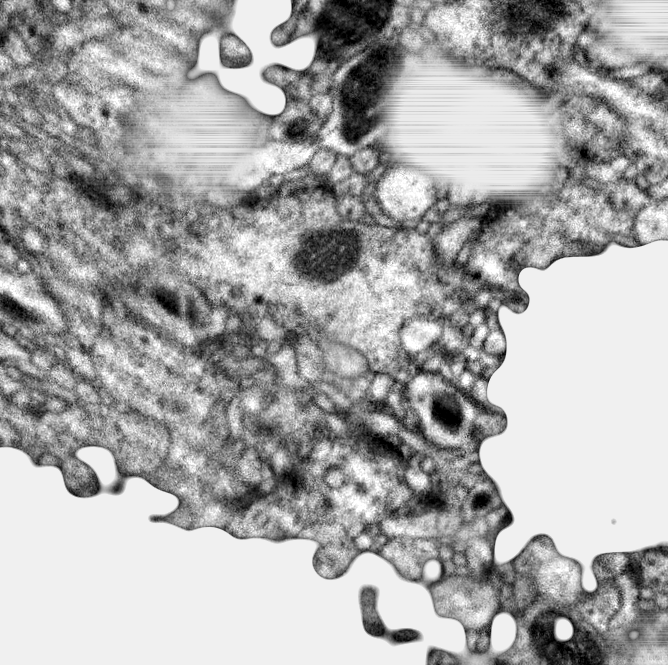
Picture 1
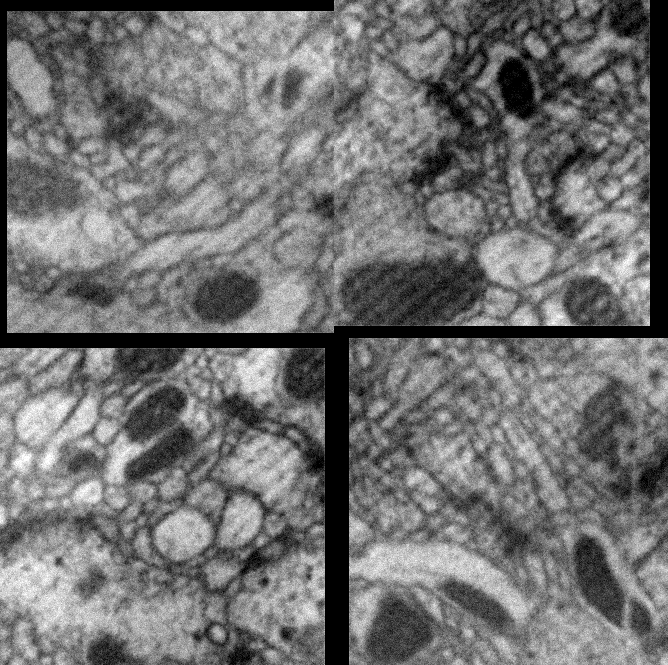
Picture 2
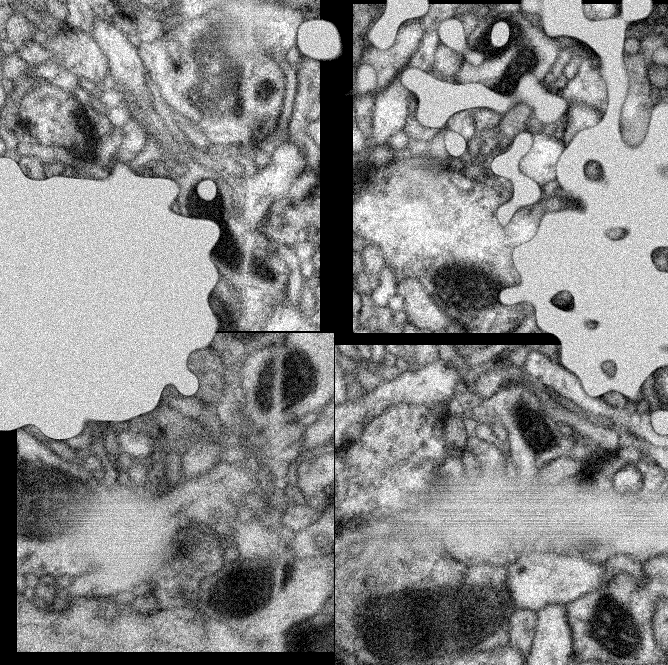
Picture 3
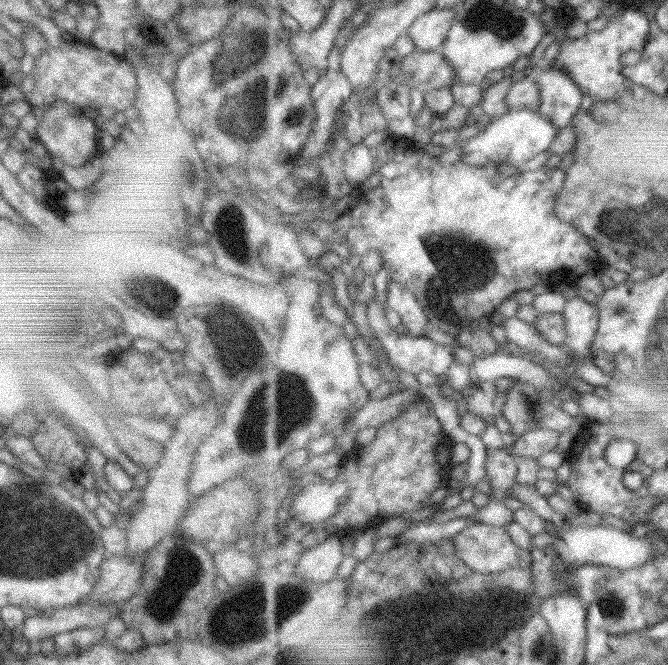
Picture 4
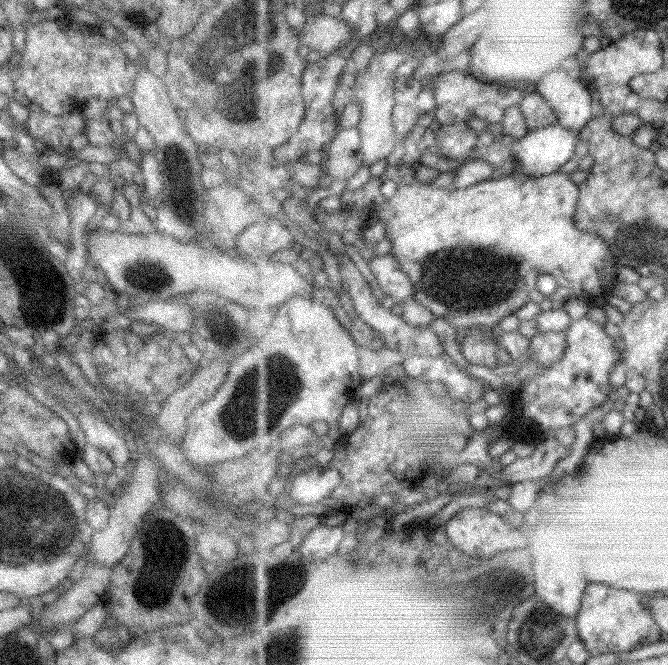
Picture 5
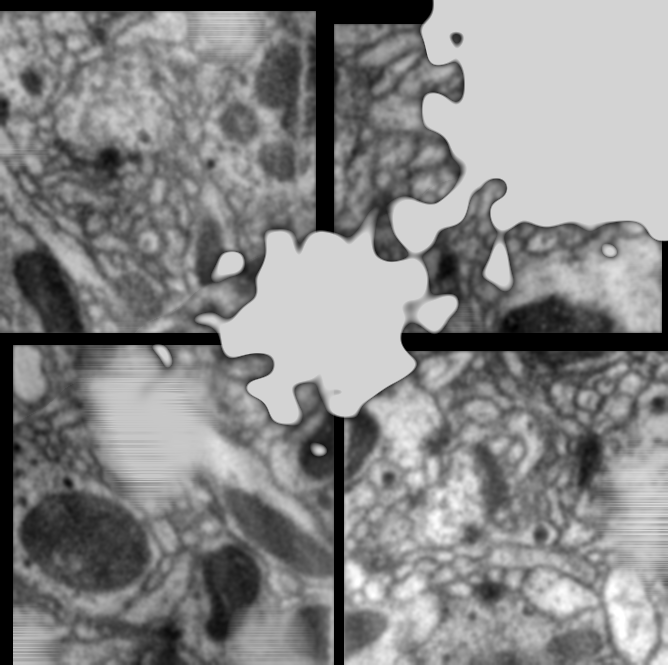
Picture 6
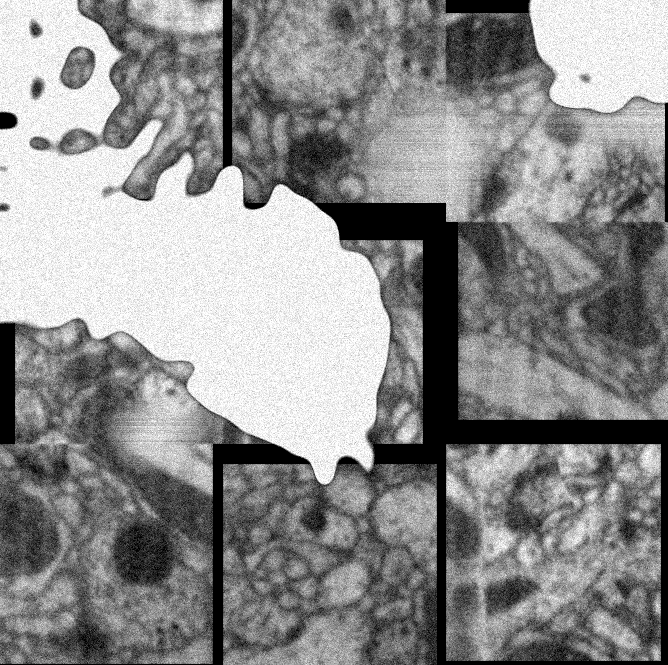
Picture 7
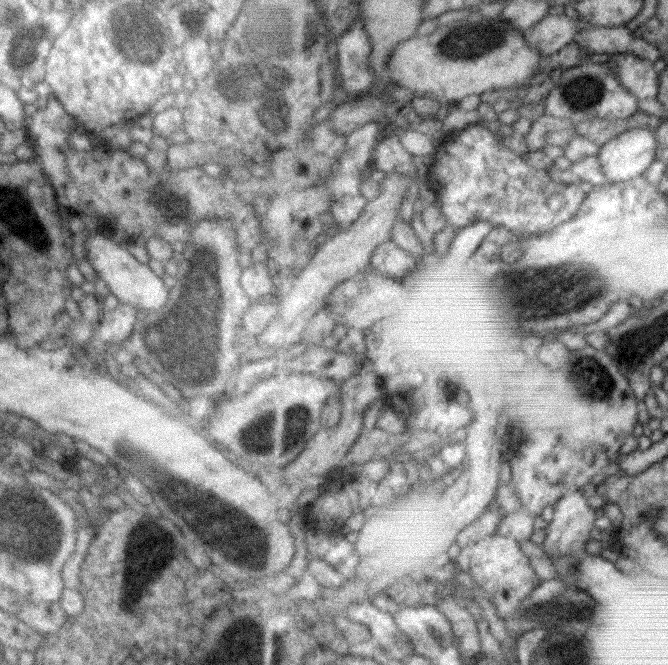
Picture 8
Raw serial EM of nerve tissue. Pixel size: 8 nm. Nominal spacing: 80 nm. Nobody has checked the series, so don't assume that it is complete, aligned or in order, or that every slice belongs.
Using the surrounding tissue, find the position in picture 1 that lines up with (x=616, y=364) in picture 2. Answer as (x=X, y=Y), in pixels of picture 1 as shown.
(x=143, y=64)

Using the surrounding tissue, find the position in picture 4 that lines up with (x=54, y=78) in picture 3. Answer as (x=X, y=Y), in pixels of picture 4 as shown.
(x=78, y=98)

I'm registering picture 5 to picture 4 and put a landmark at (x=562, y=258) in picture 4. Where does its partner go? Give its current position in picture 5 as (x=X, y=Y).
(x=571, y=276)

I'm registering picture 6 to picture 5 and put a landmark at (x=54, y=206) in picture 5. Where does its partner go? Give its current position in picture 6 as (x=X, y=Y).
(x=85, y=251)

